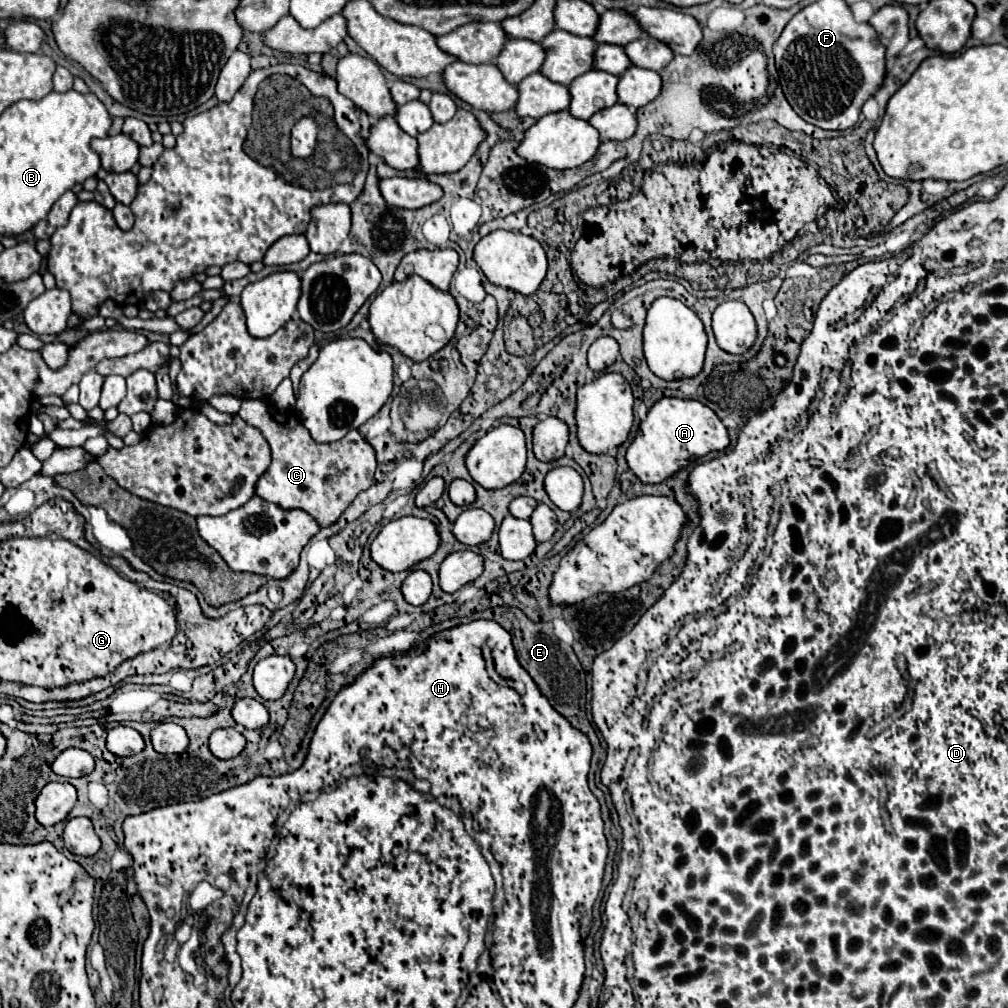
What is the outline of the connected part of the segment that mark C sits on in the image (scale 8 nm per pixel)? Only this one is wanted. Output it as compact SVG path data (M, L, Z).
M243 400L239 410L239 416L249 426L255 426L271 446L271 464L257 480L255 494L285 510L305 510L321 528L335 524L351 506L351 500L373 484L375 450L357 430L337 442L317 444L295 410L281 412L269 404L267 400Z

